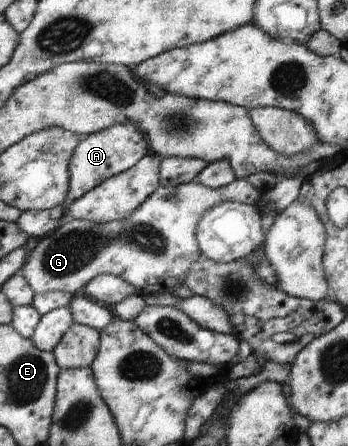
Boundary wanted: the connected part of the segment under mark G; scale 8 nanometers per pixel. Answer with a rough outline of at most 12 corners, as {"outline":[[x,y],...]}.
{"outline":[[235,179],[158,186],[126,219],[67,219],[27,256],[37,293],[114,274],[173,294],[203,256],[202,215],[256,206]]}

